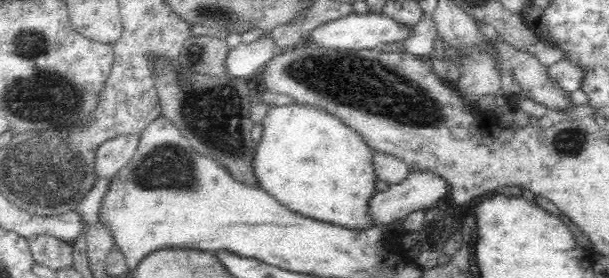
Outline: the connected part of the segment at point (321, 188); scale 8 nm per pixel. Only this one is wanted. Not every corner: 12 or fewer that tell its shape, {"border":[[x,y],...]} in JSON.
{"border":[[269,108],[258,187],[365,230],[375,150],[323,109]]}

